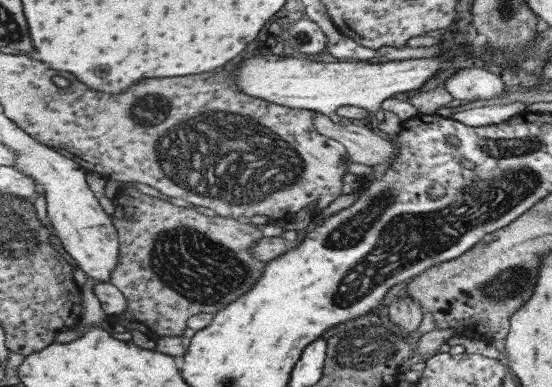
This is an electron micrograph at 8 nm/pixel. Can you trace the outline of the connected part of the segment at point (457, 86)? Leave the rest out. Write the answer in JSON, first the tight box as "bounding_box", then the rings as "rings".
{"bounding_box":[443,68,505,103],"rings":[[[491,68],[457,70],[444,80],[443,87],[454,102],[462,103],[499,97],[505,91],[503,81]]]}

